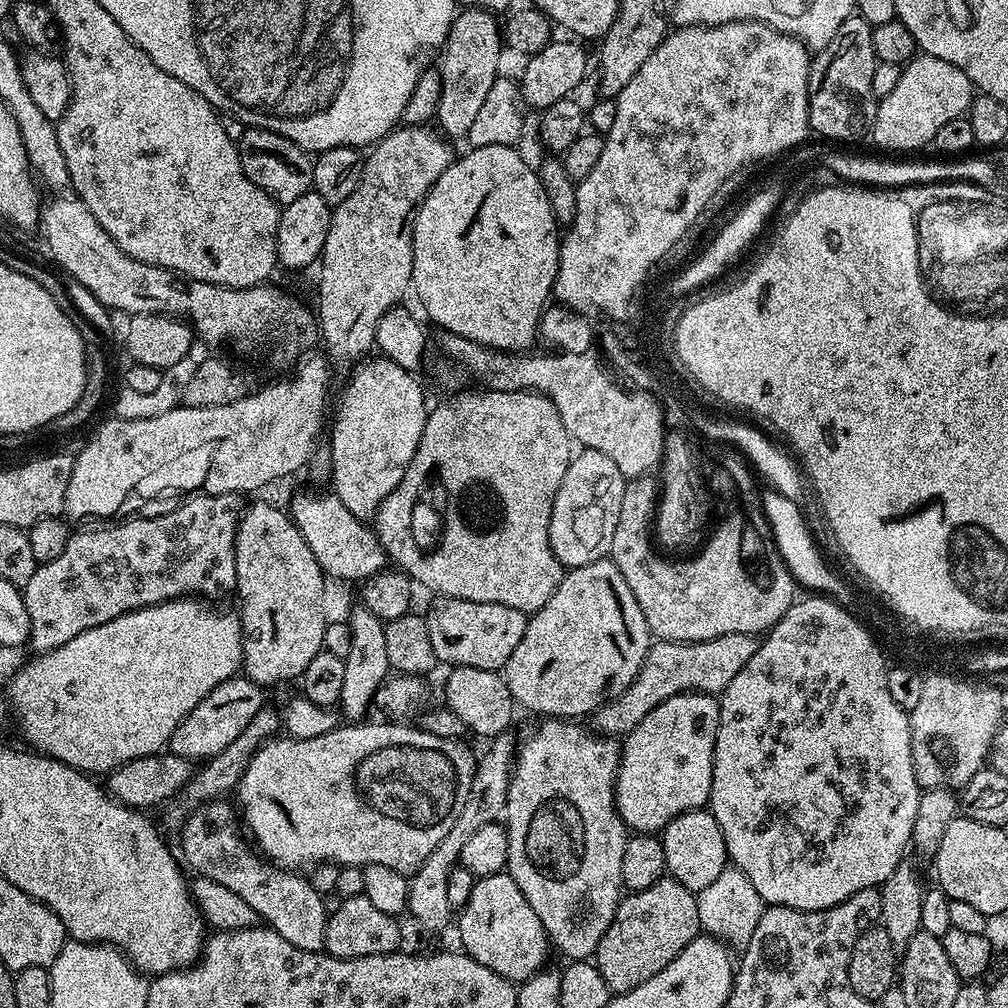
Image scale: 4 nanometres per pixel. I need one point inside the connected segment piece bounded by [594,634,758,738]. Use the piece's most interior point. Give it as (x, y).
(671, 667)

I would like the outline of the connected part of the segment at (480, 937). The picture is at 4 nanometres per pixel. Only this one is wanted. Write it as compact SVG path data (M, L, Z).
M507 871L493 876L479 877L470 898L459 909L460 944L474 962L494 970L502 978L513 982L530 979L545 967L544 960L550 953L548 932L542 926L538 914L526 902L526 894L518 890L518 882Z

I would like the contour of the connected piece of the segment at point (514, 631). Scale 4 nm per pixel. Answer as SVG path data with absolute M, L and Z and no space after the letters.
M449 596L433 601L432 609L426 612L430 643L434 645L437 661L452 668L478 666L478 670L491 672L503 669L510 654L514 654L514 646L522 642L522 634L529 621L525 613L494 602L466 602Z

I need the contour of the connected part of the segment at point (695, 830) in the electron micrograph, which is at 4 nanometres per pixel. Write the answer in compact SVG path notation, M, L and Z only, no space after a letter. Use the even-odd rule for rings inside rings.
M711 811L683 812L663 828L662 839L667 875L682 886L686 886L686 890L697 894L706 890L706 886L710 886L710 882L714 882L714 878L718 878L718 874L722 874L722 870L729 867L726 842Z

